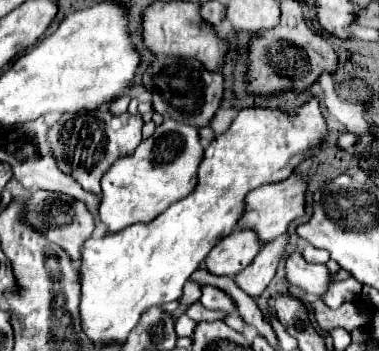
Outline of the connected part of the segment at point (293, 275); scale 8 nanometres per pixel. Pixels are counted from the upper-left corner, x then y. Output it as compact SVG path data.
M299 251L287 259L287 279L315 297L323 297L329 291L331 277L333 273L327 265L307 263Z

